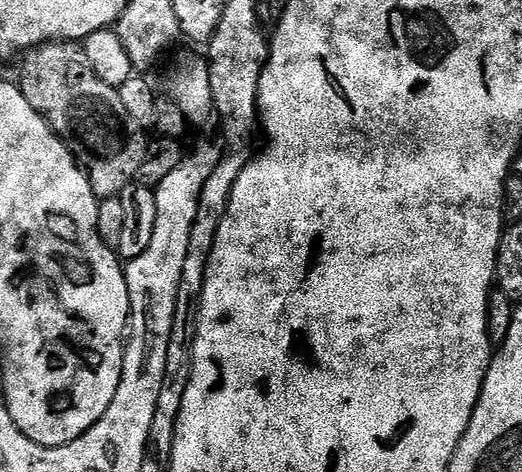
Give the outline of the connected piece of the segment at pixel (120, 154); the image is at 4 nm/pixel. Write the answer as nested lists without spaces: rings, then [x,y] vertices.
[[[79,41],[46,42],[43,46],[34,46],[23,55],[18,85],[22,96],[30,100],[30,108],[37,110],[48,122],[53,132],[68,145],[68,150],[84,168],[92,191],[97,199],[115,198],[137,181],[138,175],[148,157],[149,139],[144,139],[145,127],[130,120],[130,112],[122,104],[119,89],[106,80],[94,76],[94,68],[86,60],[86,52]]]

